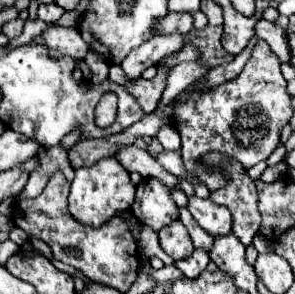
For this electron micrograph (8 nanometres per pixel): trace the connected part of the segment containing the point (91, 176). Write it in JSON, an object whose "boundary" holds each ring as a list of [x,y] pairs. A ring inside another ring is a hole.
{"boundary":[[[111,156],[95,162],[93,166],[83,166],[75,170],[75,180],[71,182],[69,192],[69,212],[75,220],[87,226],[101,226],[103,222],[113,218],[115,212],[129,210],[133,198],[135,186],[129,180],[129,172]]]}

